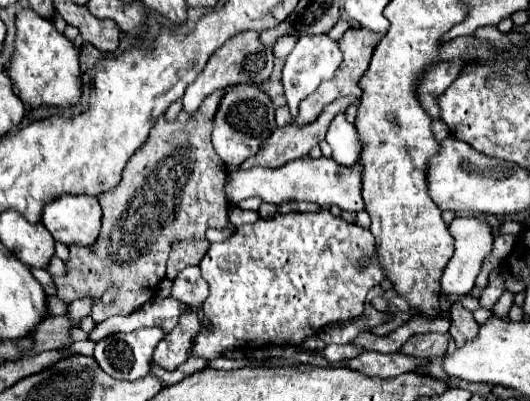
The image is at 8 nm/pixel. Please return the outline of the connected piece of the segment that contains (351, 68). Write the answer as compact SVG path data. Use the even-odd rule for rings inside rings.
M350 27L350 29L342 35L342 39L338 41L338 45L340 45L340 51L342 51L344 59L342 59L340 67L336 69L334 77L322 81L320 87L318 87L312 95L308 95L308 99L304 99L304 101L300 103L300 111L298 111L298 115L294 117L294 123L296 123L298 127L304 127L304 125L310 125L312 121L316 121L316 117L324 111L324 107L330 105L330 103L336 101L336 99L342 99L342 97L356 97L356 99L360 99L362 91L360 91L360 87L358 87L358 81L362 79L364 71L368 69L370 57L372 57L372 53L374 53L374 49L376 49L376 45L380 43L382 37L384 37L382 33L368 31L366 27Z

